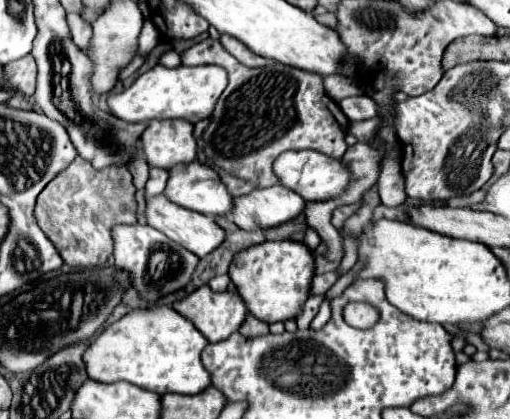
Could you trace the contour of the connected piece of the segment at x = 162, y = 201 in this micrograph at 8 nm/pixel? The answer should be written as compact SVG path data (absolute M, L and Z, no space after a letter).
M158 194L156 198L146 198L146 212L144 214L146 214L148 226L156 228L164 236L168 236L172 242L194 252L198 258L204 258L214 248L218 248L226 236L226 232L214 222L212 216L204 216L200 212L192 212L192 210L186 210L182 206L176 206L170 200L166 200L162 194Z

